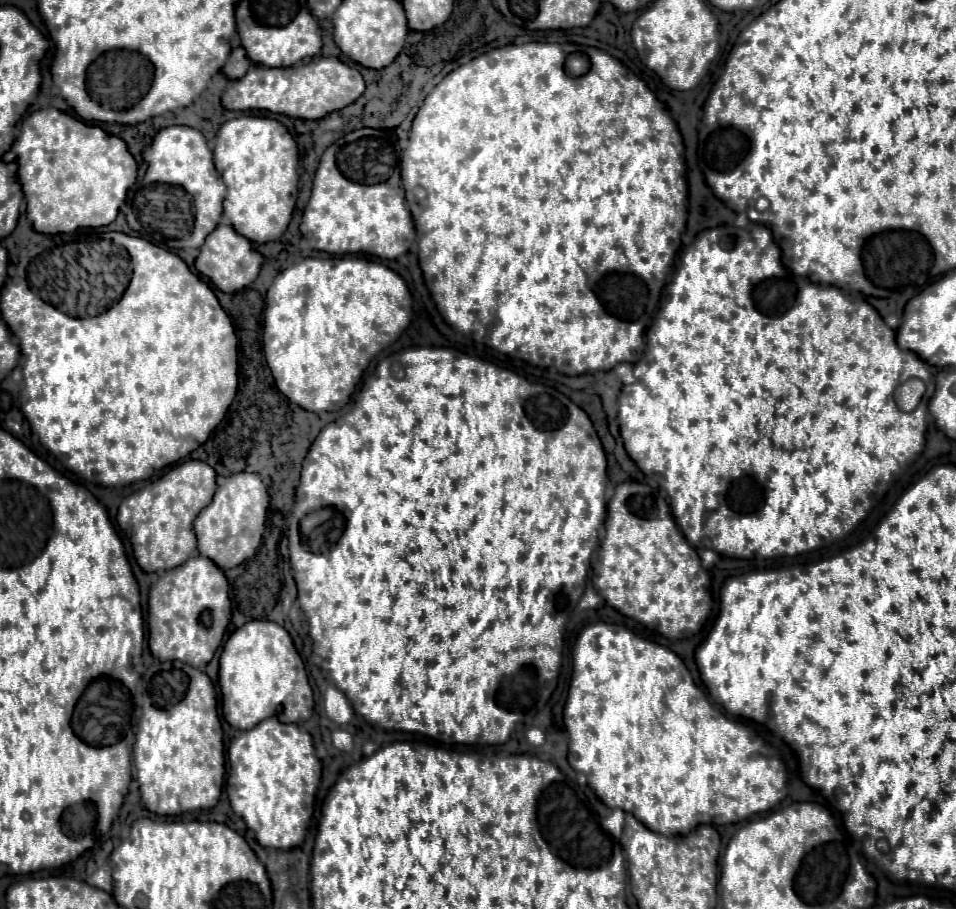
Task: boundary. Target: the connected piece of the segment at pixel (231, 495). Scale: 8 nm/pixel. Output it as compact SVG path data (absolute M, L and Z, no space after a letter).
M233 473L225 481L227 483L217 489L213 501L197 515L195 535L199 555L213 559L221 569L233 569L259 549L271 497L257 473Z

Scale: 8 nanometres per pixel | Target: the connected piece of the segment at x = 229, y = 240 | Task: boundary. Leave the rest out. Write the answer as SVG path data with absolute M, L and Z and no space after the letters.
M221 223L211 233L211 237L207 237L205 245L201 247L199 257L195 259L195 267L199 273L209 277L217 289L221 289L225 293L235 293L235 291L241 291L243 287L251 285L257 279L263 261L265 261L265 257L253 247L253 243L247 237L239 235L229 223Z

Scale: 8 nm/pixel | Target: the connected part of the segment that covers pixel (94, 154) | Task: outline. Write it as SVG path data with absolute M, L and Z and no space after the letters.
M41 109L41 111L35 111L33 115L29 115L23 121L21 135L15 139L15 145L11 147L11 151L3 159L5 161L13 161L15 159L19 163L19 183L23 185L23 193L27 197L27 217L33 223L35 231L39 231L39 233L51 233L51 235L53 233L69 233L69 231L75 231L79 227L103 227L103 225L109 225L111 221L115 221L121 205L126 202L127 192L137 181L137 161L133 159L133 155L129 153L127 143L121 137L107 135L99 125L83 123L77 117L73 117L69 113L63 113L59 109Z

